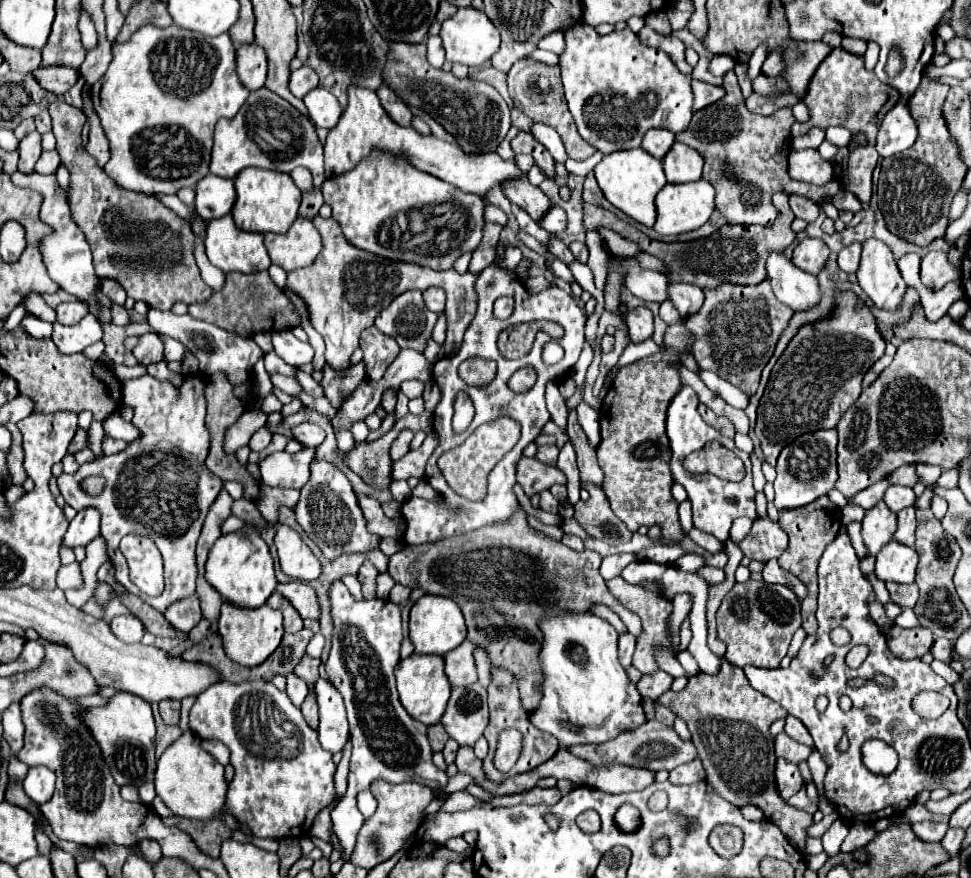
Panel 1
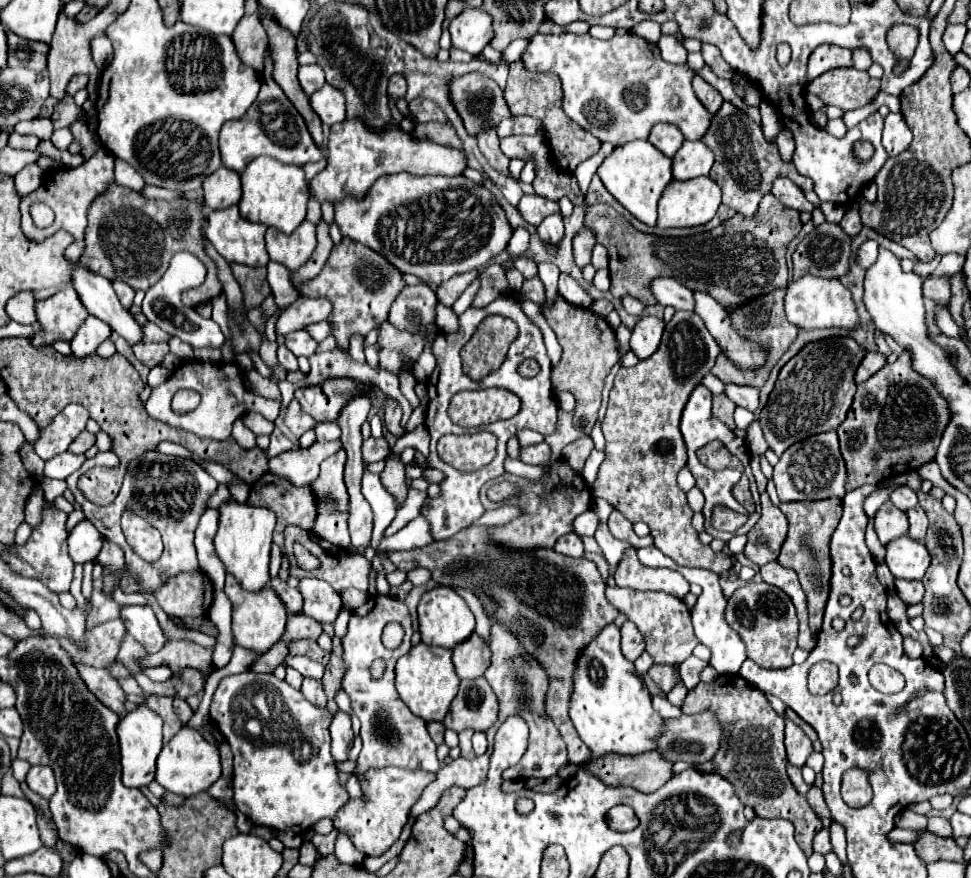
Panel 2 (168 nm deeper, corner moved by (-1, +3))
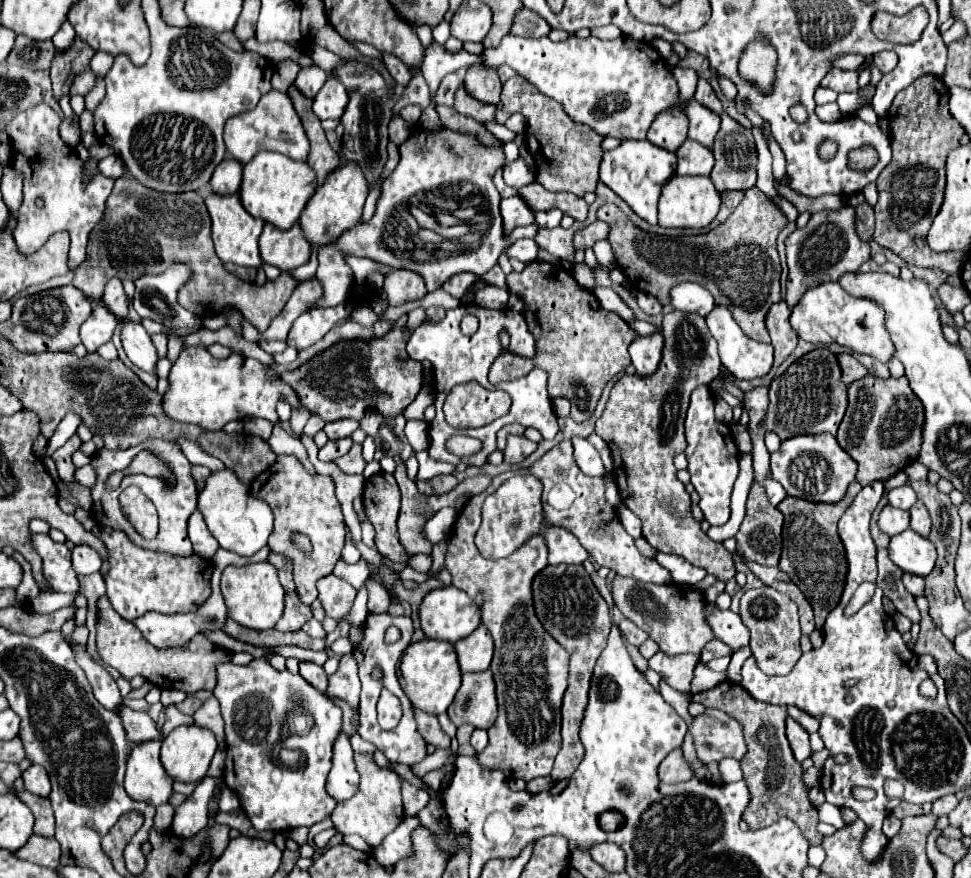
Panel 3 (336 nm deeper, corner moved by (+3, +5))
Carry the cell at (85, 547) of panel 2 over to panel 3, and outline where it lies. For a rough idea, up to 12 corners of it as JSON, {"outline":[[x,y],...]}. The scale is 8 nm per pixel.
{"outline":[[88,544],[72,550],[72,564],[78,574],[100,570],[102,560]]}

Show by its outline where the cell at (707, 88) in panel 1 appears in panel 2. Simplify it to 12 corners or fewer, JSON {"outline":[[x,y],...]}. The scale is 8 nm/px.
{"outline":[[698,74],[692,80],[694,94],[716,114],[722,106],[722,96],[716,88],[704,82]]}

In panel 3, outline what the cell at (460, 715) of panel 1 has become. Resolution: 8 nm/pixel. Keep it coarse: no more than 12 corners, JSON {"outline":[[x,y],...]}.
{"outline":[[490,670],[462,674],[456,726],[488,730],[498,716]]}

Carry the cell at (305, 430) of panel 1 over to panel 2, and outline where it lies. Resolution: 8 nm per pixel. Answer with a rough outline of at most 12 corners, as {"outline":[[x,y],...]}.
{"outline":[[336,422],[316,424],[318,442],[338,440],[342,434]]}

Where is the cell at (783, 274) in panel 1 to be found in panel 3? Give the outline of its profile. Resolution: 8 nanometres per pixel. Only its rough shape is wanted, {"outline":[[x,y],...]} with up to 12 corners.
{"outline":[[838,282],[808,288],[790,312],[806,342],[894,354],[876,302]]}

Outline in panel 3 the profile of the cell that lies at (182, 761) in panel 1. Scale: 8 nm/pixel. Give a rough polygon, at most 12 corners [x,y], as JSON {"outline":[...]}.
{"outline":[[196,724],[174,728],[160,762],[176,782],[200,782],[216,738]]}

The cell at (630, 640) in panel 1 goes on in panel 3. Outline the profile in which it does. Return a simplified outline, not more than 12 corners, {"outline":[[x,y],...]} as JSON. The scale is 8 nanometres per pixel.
{"outline":[[630,620],[620,622],[620,630],[632,646],[640,648],[648,634]]}

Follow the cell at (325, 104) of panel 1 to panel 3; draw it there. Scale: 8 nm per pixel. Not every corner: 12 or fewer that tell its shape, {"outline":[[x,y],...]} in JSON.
{"outline":[[328,76],[314,96],[312,110],[320,120],[340,118],[348,94]]}

